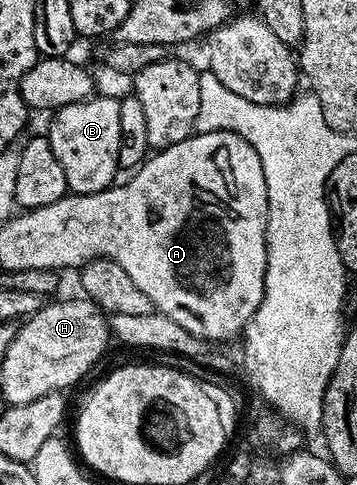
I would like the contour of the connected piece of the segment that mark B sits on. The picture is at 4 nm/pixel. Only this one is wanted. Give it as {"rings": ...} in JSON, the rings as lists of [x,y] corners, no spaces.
{"rings":[[[93,96],[60,107],[51,115],[52,123],[48,126],[46,137],[50,148],[54,148],[54,156],[58,156],[58,164],[62,164],[62,172],[66,176],[66,184],[73,194],[93,194],[107,190],[117,181],[116,174],[120,170],[118,164],[118,112],[120,98],[99,98]]]}

